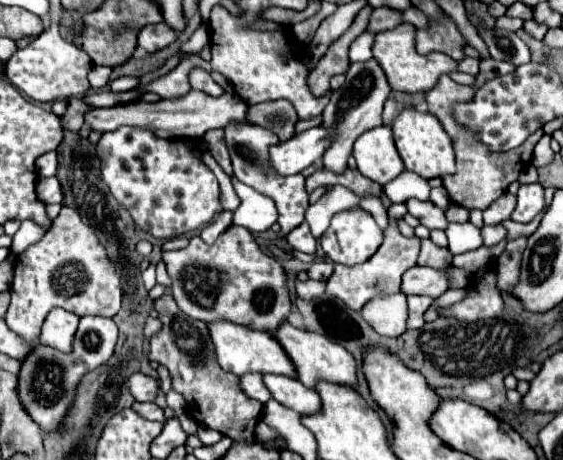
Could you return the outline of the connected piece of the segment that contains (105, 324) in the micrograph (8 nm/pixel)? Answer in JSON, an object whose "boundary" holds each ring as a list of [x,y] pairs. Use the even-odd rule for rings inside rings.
{"boundary":[[[82,317],[78,331],[74,335],[74,347],[70,353],[62,353],[52,347],[44,347],[44,343],[34,343],[34,351],[22,359],[22,367],[18,373],[18,397],[30,419],[38,423],[44,435],[60,431],[62,419],[66,419],[70,407],[76,399],[78,383],[84,375],[98,365],[106,363],[114,353],[114,345],[118,339],[118,327],[108,317]]]}

